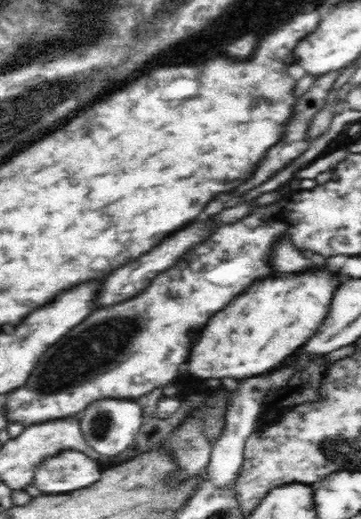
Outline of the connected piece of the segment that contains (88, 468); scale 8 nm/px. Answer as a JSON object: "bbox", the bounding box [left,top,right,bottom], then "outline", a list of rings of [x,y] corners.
{"bbox":[32,450,103,495],"outline":[[[65,450],[46,457],[36,467],[32,485],[43,493],[63,495],[97,483],[103,469],[83,452]]]}

